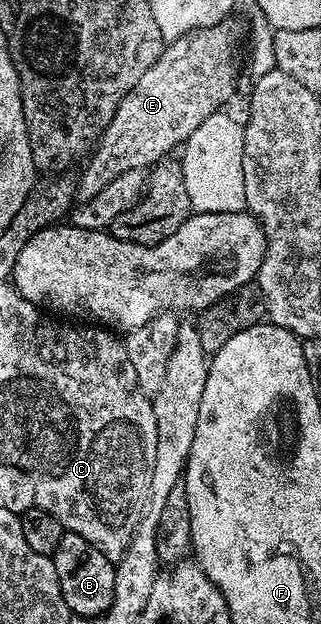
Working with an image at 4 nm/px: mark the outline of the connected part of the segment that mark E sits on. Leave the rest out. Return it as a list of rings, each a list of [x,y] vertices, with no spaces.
[[[222,23],[209,28],[197,29],[185,34],[177,41],[166,44],[159,59],[143,71],[143,79],[127,91],[127,95],[117,104],[113,118],[100,134],[101,142],[93,153],[93,158],[85,165],[81,177],[76,178],[78,202],[95,199],[111,179],[119,179],[127,171],[144,170],[154,163],[168,158],[173,148],[184,146],[193,134],[212,113],[218,112],[233,97],[233,88],[237,85],[237,69],[233,66],[233,33],[228,24]]]

